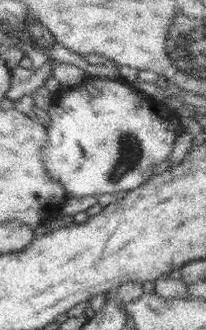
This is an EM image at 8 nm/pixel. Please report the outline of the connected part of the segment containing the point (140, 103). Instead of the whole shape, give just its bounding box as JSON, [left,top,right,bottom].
[41,72,183,198]

